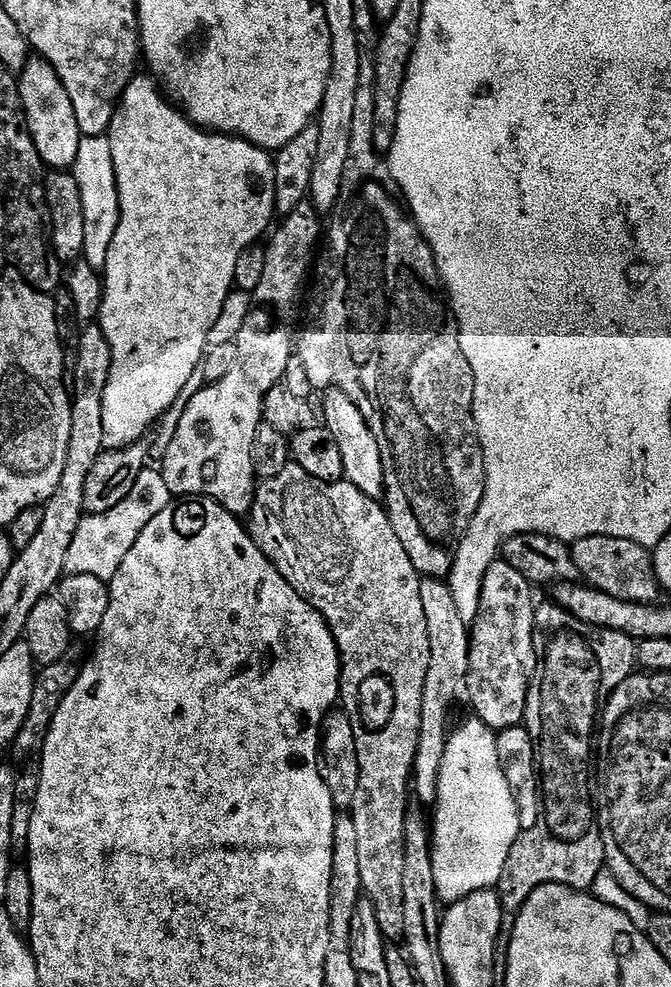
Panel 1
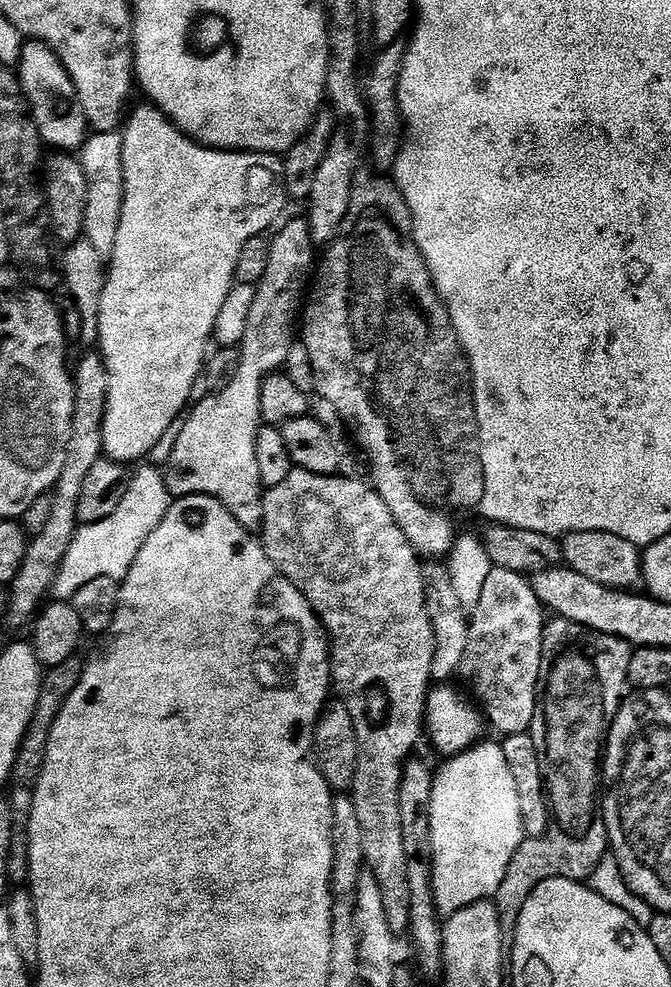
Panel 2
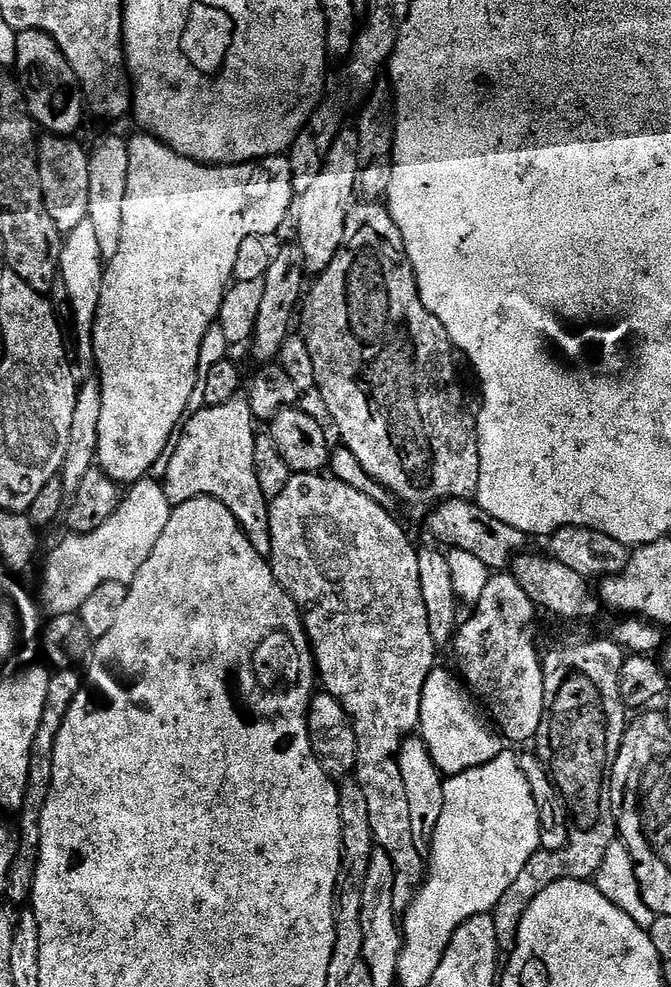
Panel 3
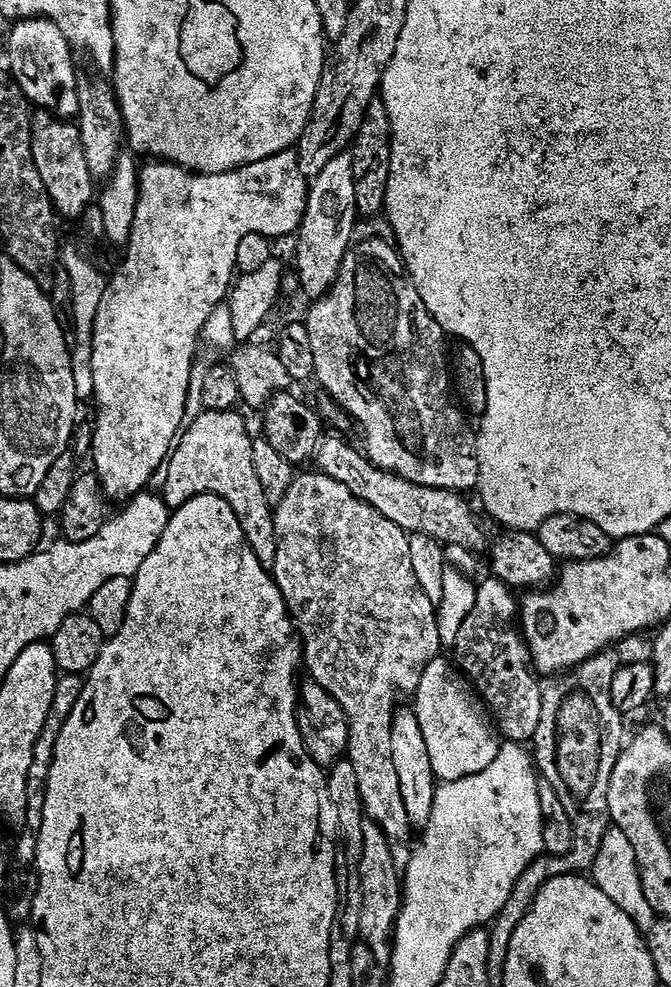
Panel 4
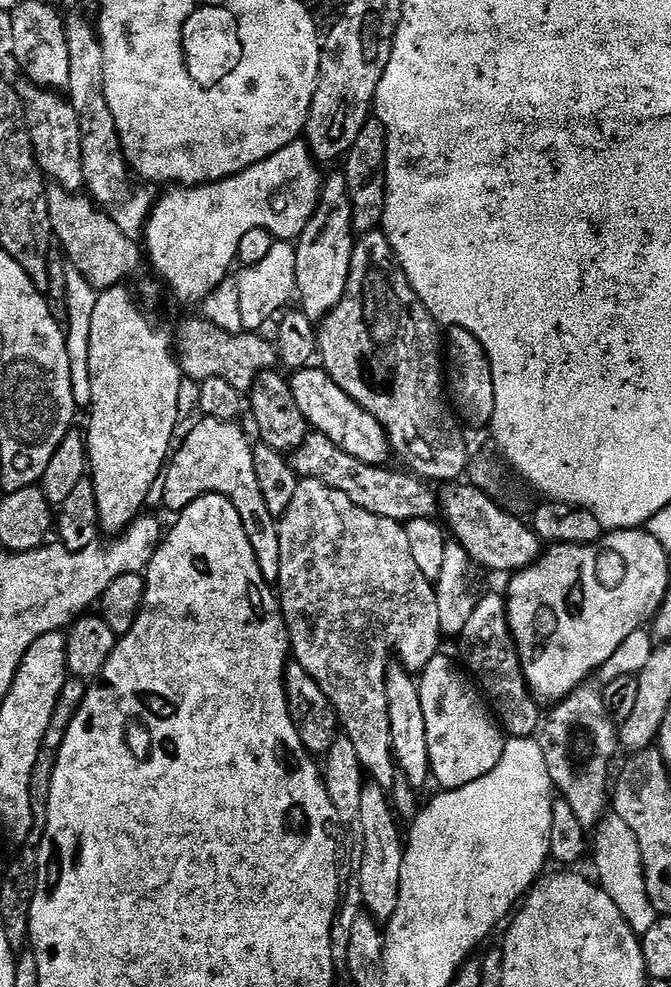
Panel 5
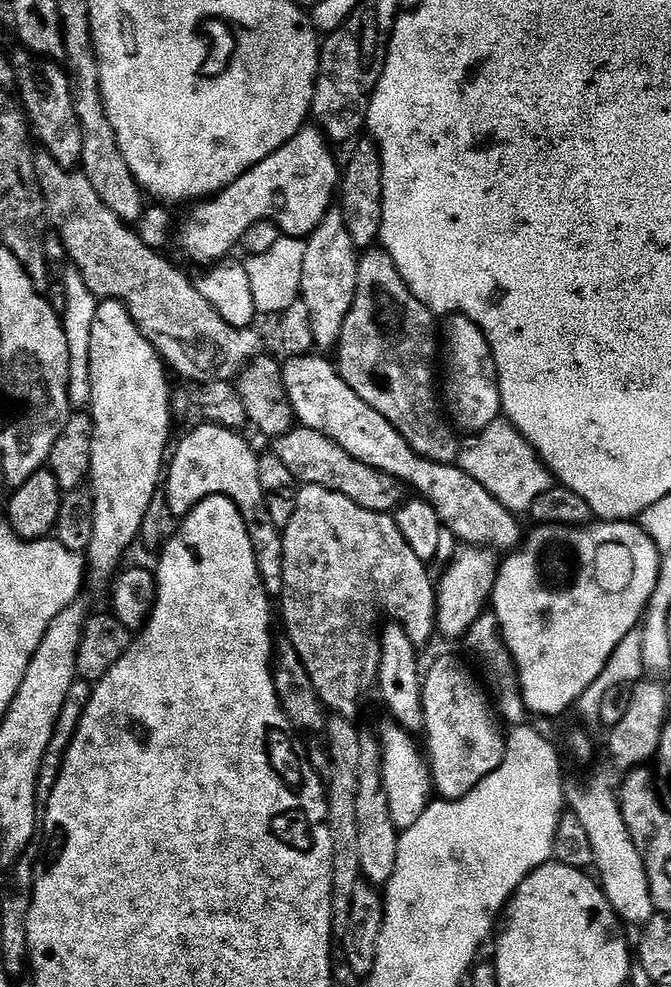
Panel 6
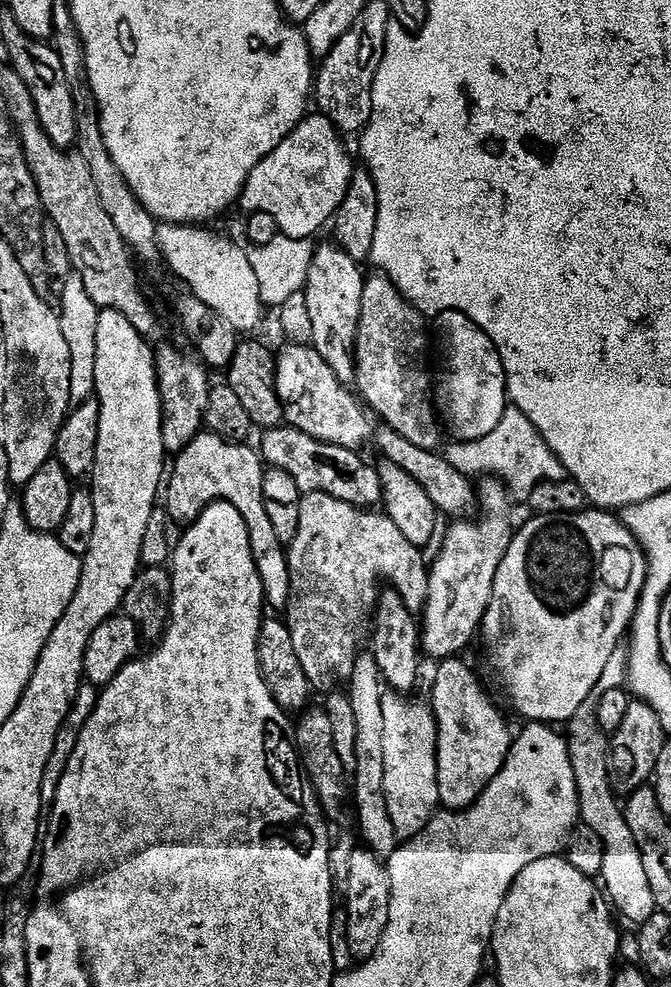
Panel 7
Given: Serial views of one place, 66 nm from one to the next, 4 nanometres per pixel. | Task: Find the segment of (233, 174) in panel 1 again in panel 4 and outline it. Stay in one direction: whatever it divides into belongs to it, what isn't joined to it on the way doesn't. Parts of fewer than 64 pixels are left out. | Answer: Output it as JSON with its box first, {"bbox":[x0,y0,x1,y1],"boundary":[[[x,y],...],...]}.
{"bbox":[90,151,309,502],"boundary":[[[295,151],[279,152],[262,162],[247,164],[236,168],[233,172],[222,174],[197,174],[186,168],[179,168],[176,164],[167,162],[148,162],[139,169],[139,196],[136,212],[132,214],[132,229],[129,240],[123,249],[124,261],[120,269],[105,283],[102,294],[102,306],[98,306],[98,318],[94,322],[94,338],[92,339],[92,365],[94,366],[94,404],[100,409],[96,412],[96,424],[92,434],[92,450],[90,459],[93,460],[94,471],[100,477],[100,484],[104,488],[104,495],[109,501],[120,500],[127,502],[133,496],[139,496],[148,488],[150,478],[163,460],[168,459],[185,423],[184,411],[188,408],[188,391],[193,391],[192,363],[196,360],[196,343],[202,340],[202,333],[206,326],[206,318],[214,314],[214,310],[221,307],[230,295],[230,279],[228,275],[236,272],[238,262],[238,245],[246,234],[262,234],[269,238],[288,236],[299,233],[300,223],[304,220],[304,211],[308,201],[309,177],[302,174],[300,158]]]}

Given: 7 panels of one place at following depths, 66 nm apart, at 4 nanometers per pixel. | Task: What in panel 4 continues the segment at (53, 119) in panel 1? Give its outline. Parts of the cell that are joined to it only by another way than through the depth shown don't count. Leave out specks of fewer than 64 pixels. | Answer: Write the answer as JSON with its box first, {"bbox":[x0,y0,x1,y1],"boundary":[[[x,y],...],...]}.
{"bbox":[7,18,81,121],"boundary":[[[43,18],[18,20],[11,27],[7,67],[29,105],[50,112],[61,120],[71,121],[78,117],[78,86],[81,77],[76,76],[76,64],[72,61],[74,49],[69,46],[66,34],[62,34],[62,30],[58,30],[52,20]]]}

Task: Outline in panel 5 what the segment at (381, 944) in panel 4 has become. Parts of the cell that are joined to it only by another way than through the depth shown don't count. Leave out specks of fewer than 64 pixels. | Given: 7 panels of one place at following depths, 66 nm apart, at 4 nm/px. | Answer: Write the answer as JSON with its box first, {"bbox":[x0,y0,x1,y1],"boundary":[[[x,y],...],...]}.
{"bbox":[358,783,405,922],"boundary":[[[365,783],[360,807],[360,835],[358,837],[358,875],[360,898],[367,915],[378,922],[387,922],[398,904],[398,890],[402,878],[405,841],[396,826],[393,807],[384,801],[380,785]]]}

